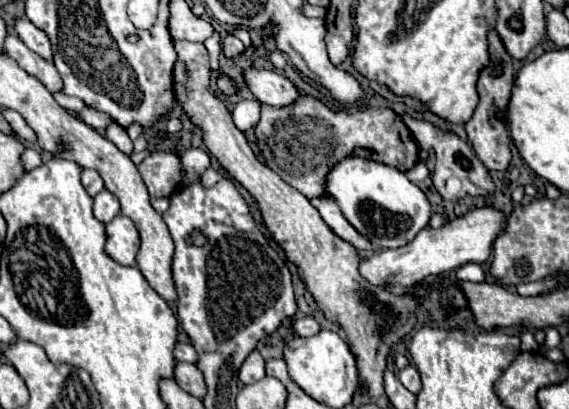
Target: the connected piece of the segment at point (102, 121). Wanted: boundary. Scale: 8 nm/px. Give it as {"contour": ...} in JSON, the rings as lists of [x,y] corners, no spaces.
{"contour":[[[84,108],[78,116],[80,116],[88,126],[92,126],[92,128],[96,128],[96,130],[106,130],[110,124],[114,124],[114,120],[112,120],[108,114],[98,112],[98,110],[94,110],[94,108]]]}

